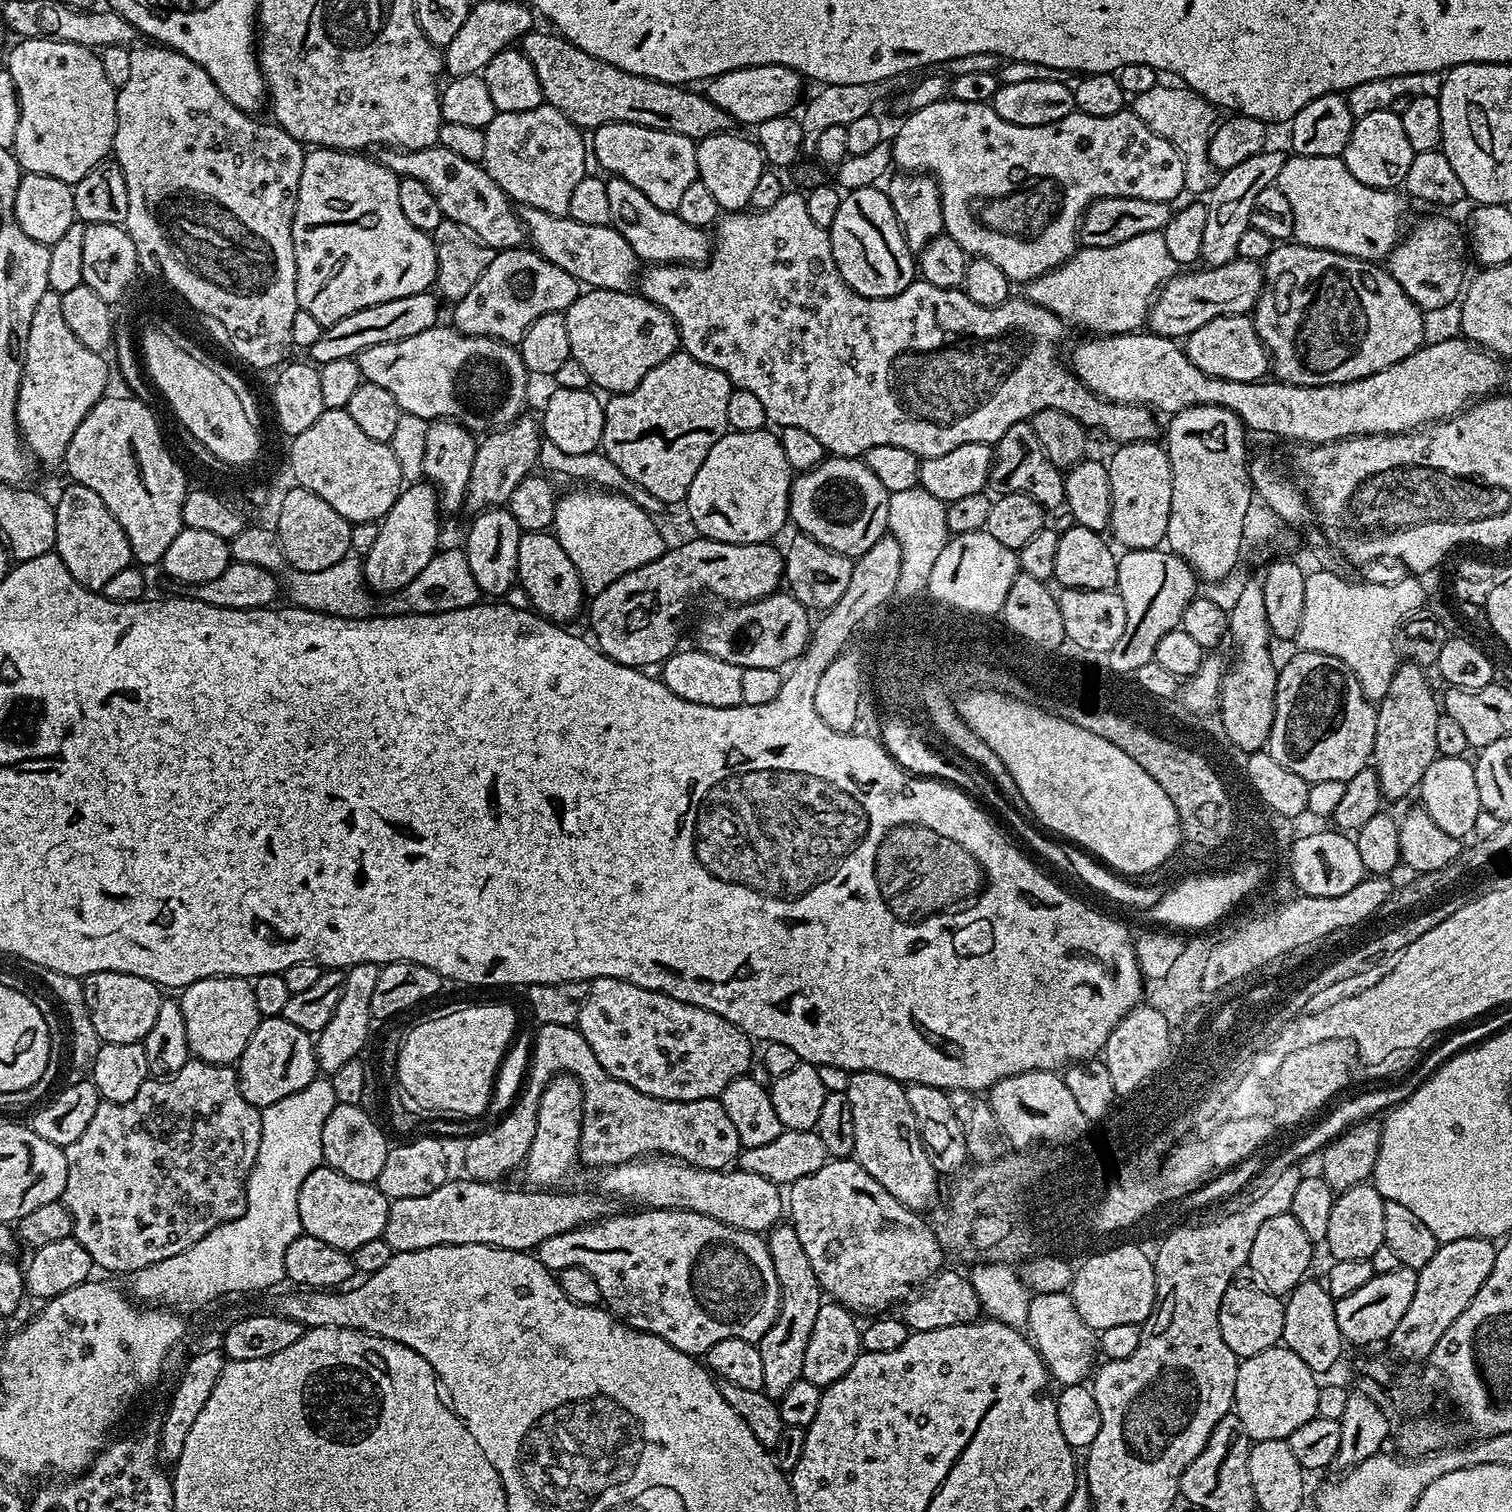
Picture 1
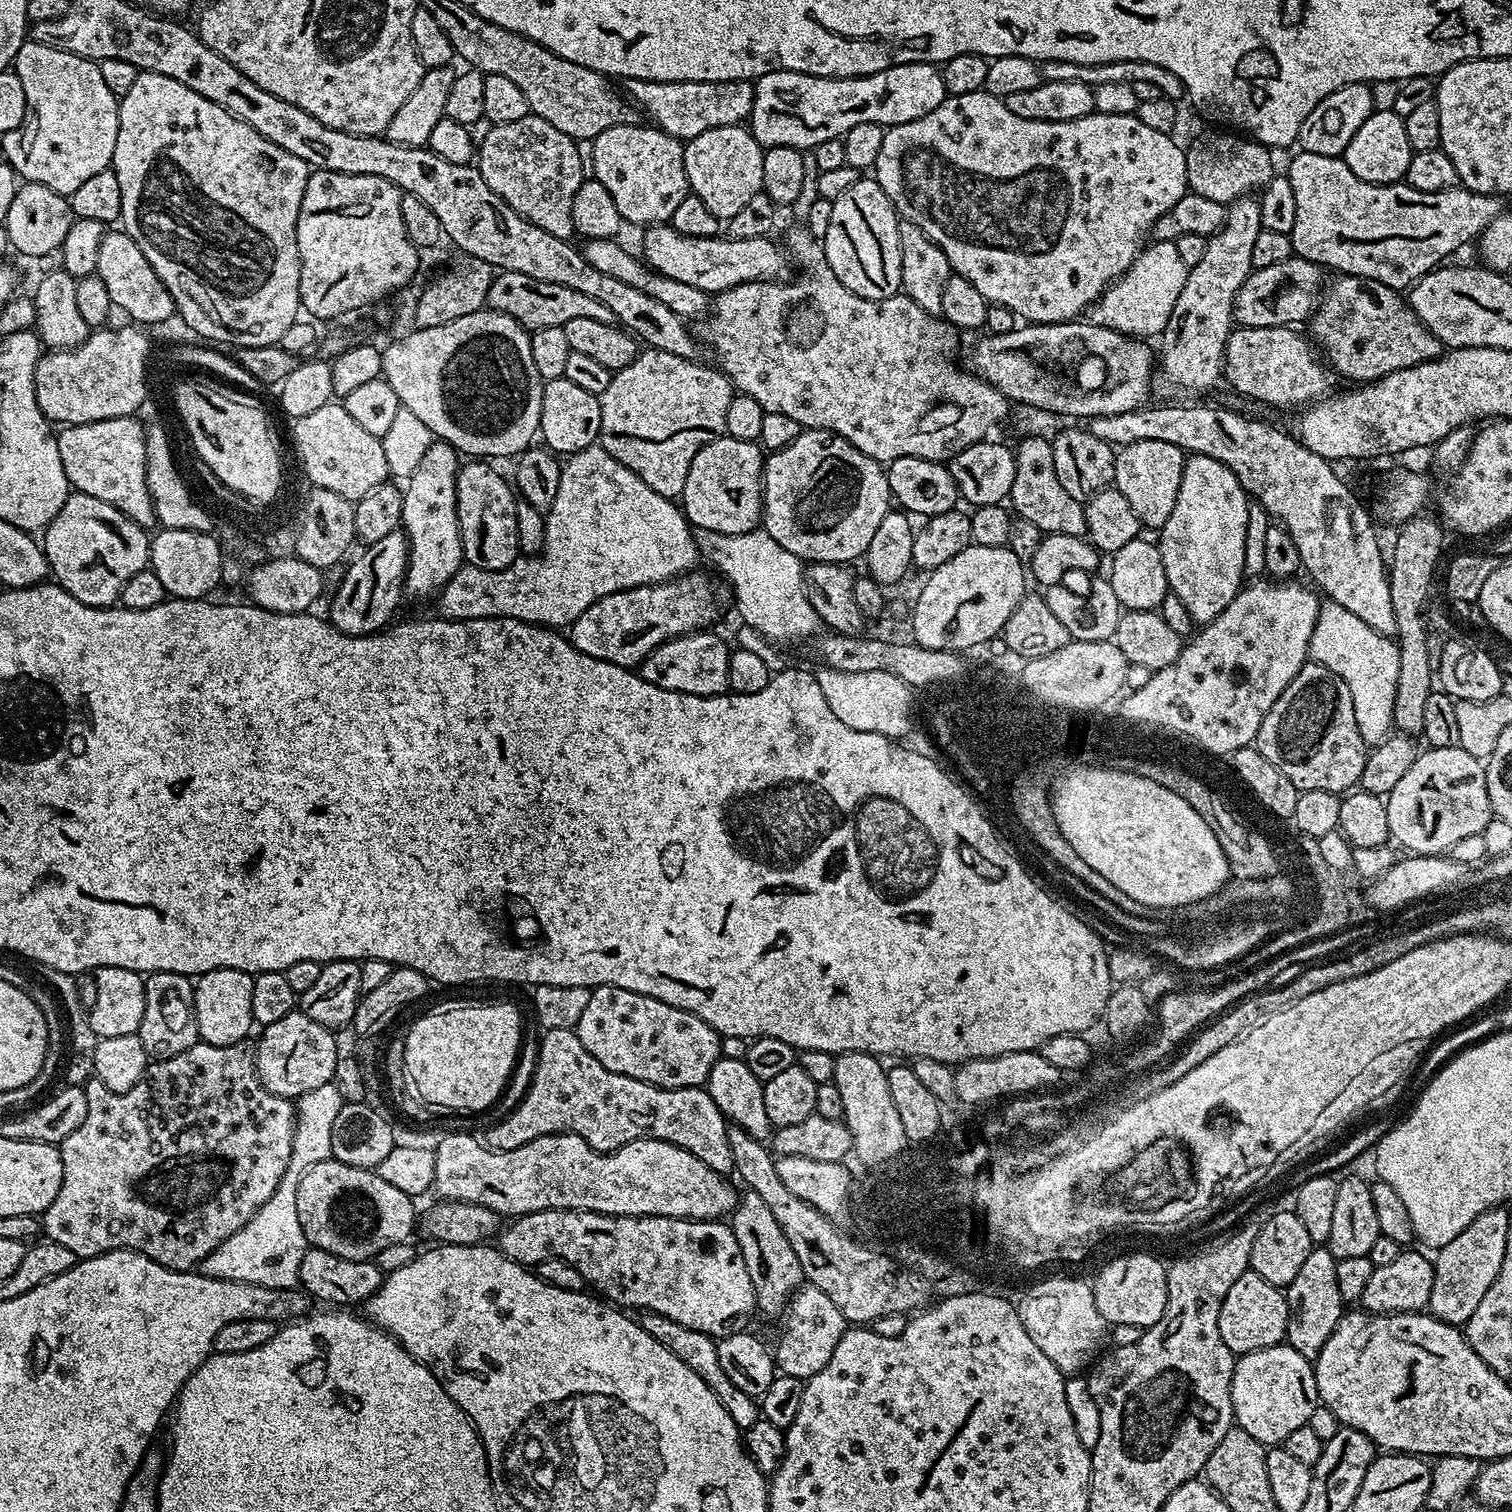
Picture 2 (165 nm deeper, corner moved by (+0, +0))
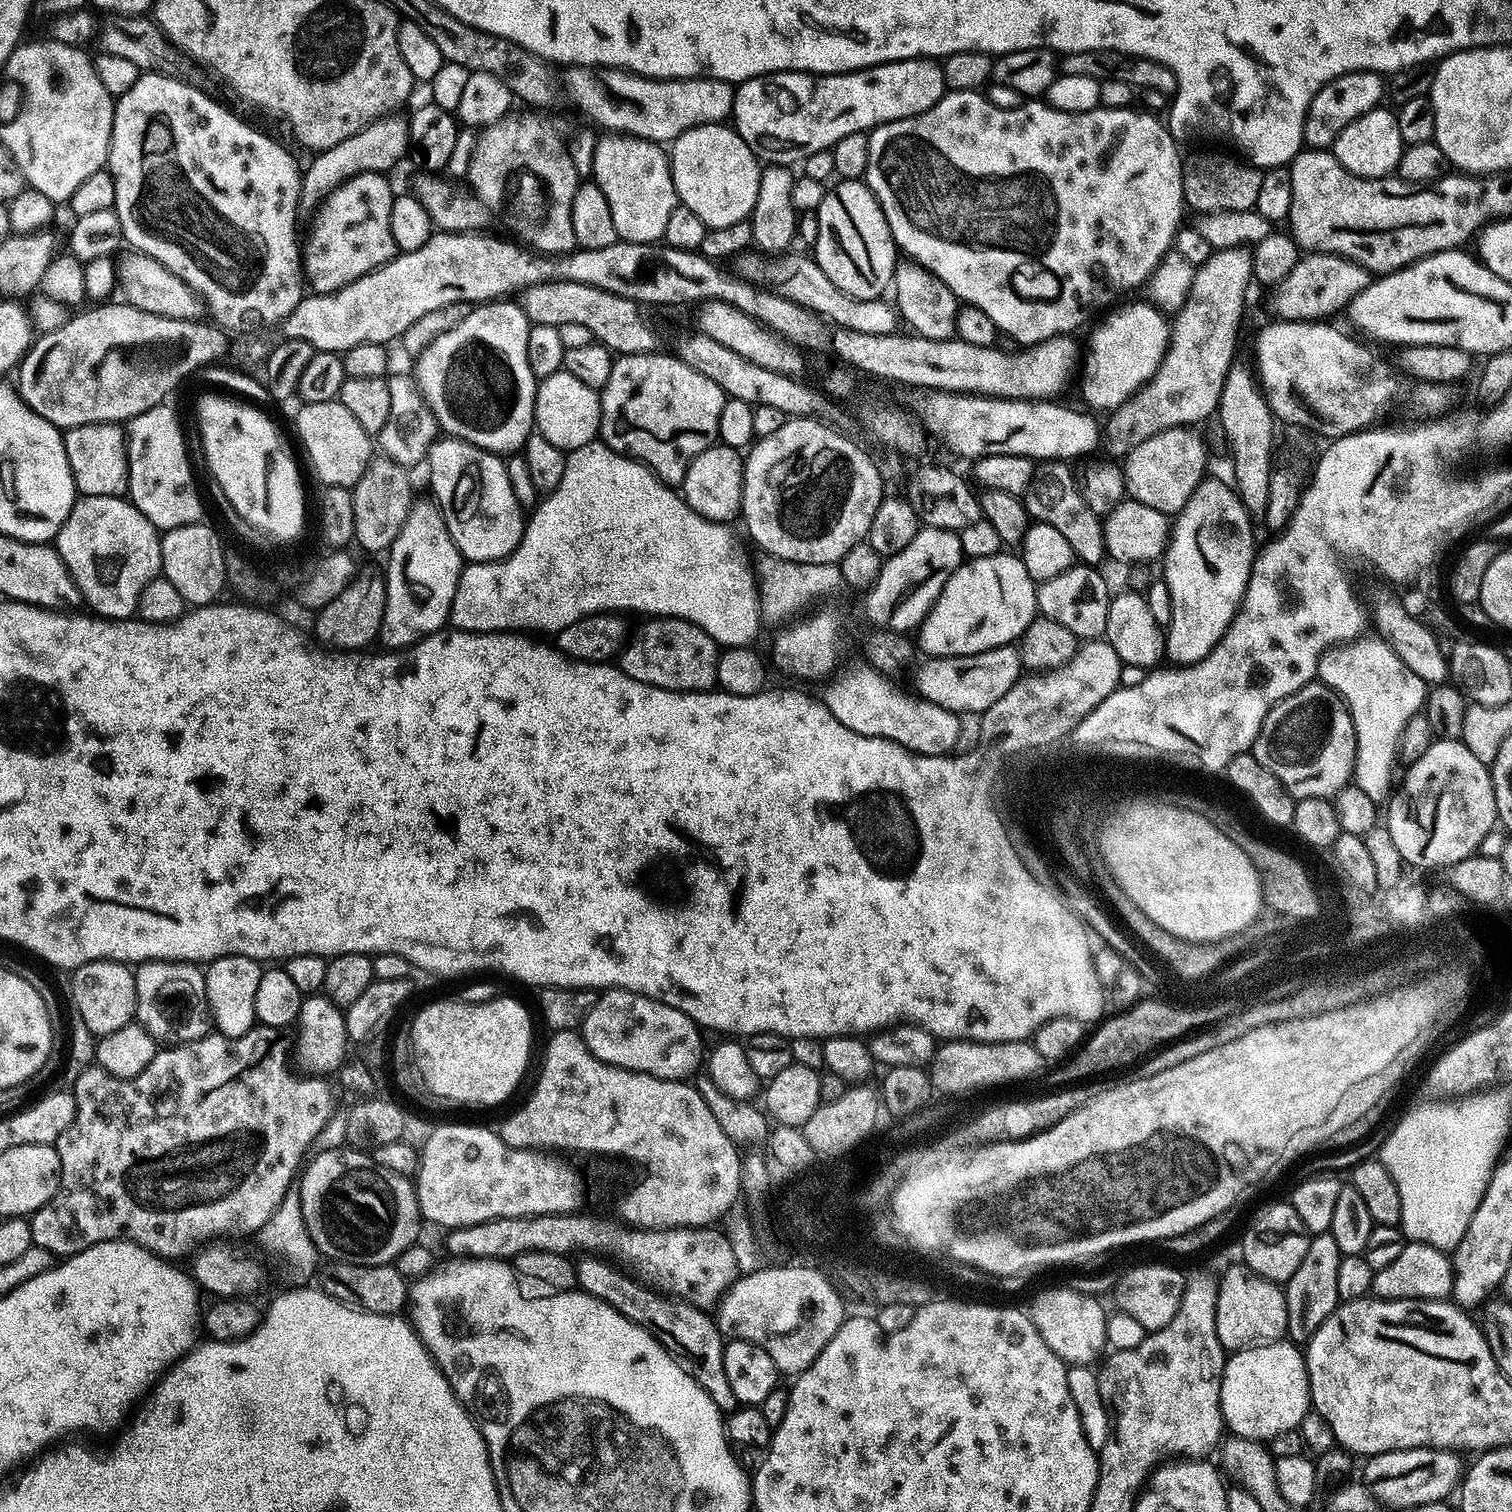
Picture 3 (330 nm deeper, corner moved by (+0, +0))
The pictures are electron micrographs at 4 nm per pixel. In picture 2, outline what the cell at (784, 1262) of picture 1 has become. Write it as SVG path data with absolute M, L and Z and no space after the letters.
M747 1189L745 1195L743 1193L739 1197L730 1216L730 1227L742 1250L750 1280L754 1285L757 1309L768 1316L779 1317L787 1307L788 1297L805 1281L798 1256L791 1249L790 1242L787 1241L769 1206L752 1189Z

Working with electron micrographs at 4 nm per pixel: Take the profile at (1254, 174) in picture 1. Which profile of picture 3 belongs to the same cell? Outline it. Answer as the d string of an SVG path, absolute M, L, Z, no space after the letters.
M1245 247L1213 251L1211 258L1196 268L1187 302L1175 313L1175 320L1172 320L1168 350L1158 371L1135 397L1109 413L1110 418L1106 426L1104 424L1104 446L1106 442L1106 450L1112 455L1109 457L1127 457L1135 446L1140 446L1154 434L1166 428L1193 425L1217 411L1225 376L1236 356L1236 330L1244 312L1243 294L1252 277L1251 251Z

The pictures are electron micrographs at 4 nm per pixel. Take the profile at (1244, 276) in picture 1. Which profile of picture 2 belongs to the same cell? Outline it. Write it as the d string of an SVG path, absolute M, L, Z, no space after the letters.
M1295 254L1282 262L1274 262L1274 266L1253 268L1237 292L1235 323L1245 328L1300 326L1320 304L1326 284L1323 274L1321 265Z

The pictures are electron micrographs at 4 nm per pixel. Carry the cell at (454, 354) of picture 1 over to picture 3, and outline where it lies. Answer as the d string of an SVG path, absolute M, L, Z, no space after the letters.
M484 302L479 306L473 307L470 314L466 314L466 318L462 318L462 322L458 322L458 326L454 326L454 330L446 330L446 334L442 334L442 338L436 338L434 342L420 352L415 357L414 375L420 385L420 391L424 394L424 400L427 401L432 413L436 415L436 423L441 429L444 428L449 437L459 440L466 440L471 444L477 444L478 447L484 448L488 452L497 454L510 454L523 445L524 441L532 435L534 431L534 421L536 418L536 386L537 378L530 370L530 362L526 362L526 338L530 321L527 311L519 303L508 304L512 302Z

